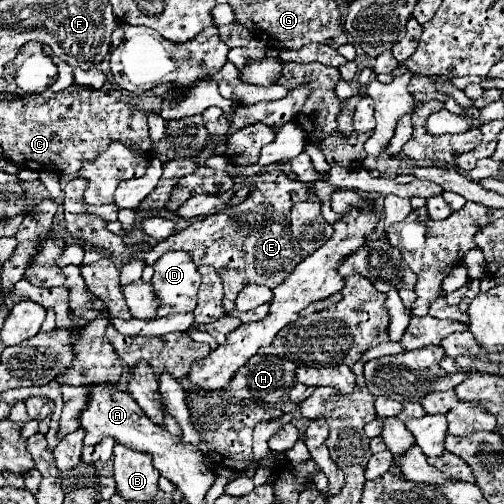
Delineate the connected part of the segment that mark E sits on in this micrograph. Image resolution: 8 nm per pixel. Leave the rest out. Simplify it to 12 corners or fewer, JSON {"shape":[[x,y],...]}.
{"shape":[[278,168],[244,202],[146,252],[214,266],[226,312],[248,284],[280,286],[302,262],[290,210],[310,188]]}

